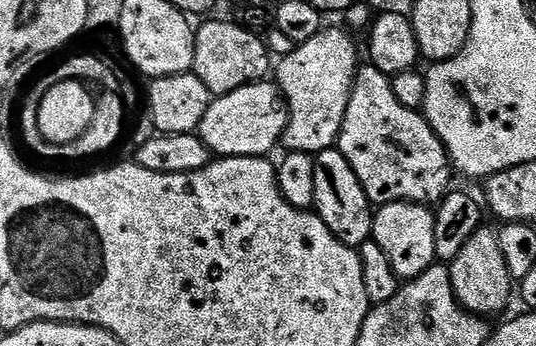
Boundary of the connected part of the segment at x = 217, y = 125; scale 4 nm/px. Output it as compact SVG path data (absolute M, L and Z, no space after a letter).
M273 81L252 83L235 93L218 95L209 104L199 128L201 140L207 144L214 156L265 157L284 140L289 124L289 104L286 103L281 88Z

